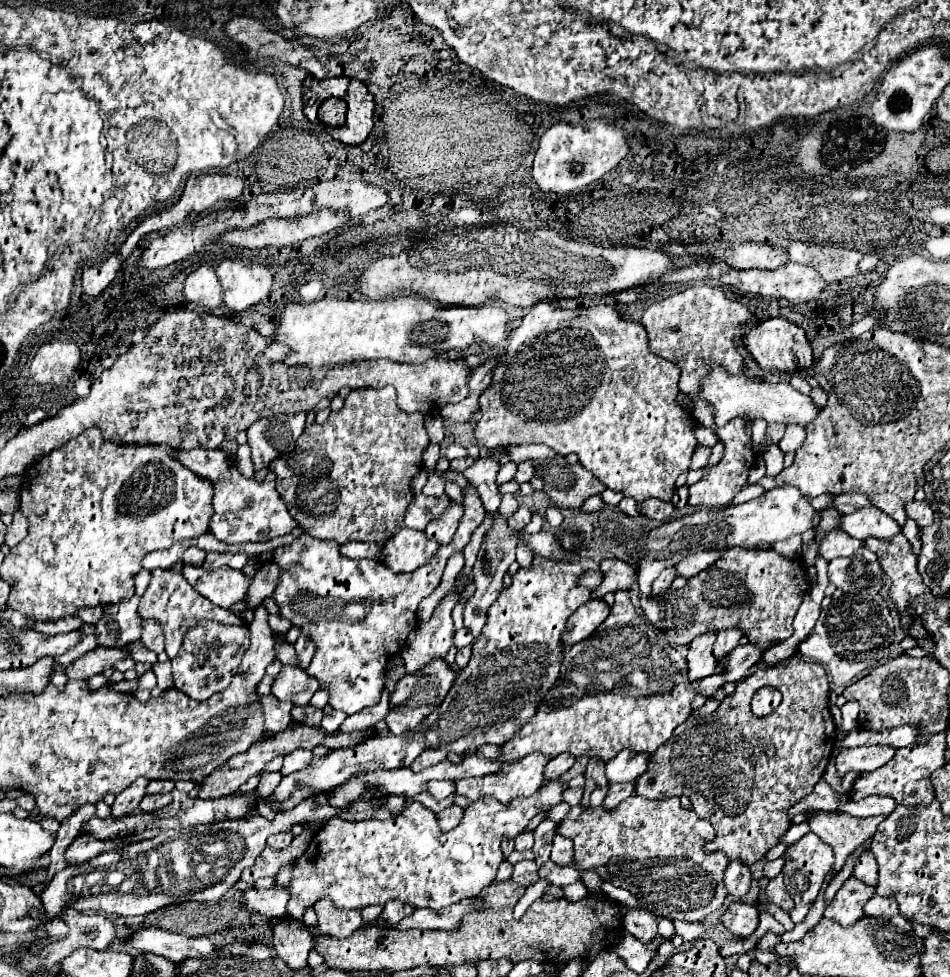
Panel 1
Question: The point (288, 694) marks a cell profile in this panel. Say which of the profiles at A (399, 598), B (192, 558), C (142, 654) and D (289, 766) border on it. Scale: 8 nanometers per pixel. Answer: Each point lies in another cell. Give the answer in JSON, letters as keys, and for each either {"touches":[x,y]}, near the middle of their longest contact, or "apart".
{"A":{"touches":[314,676]},"B":"apart","C":"apart","D":"apart"}

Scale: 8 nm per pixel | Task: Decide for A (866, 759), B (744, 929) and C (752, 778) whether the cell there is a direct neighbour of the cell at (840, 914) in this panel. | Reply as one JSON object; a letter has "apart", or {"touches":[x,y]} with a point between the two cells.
{"A":"apart","B":"apart","C":"apart"}

